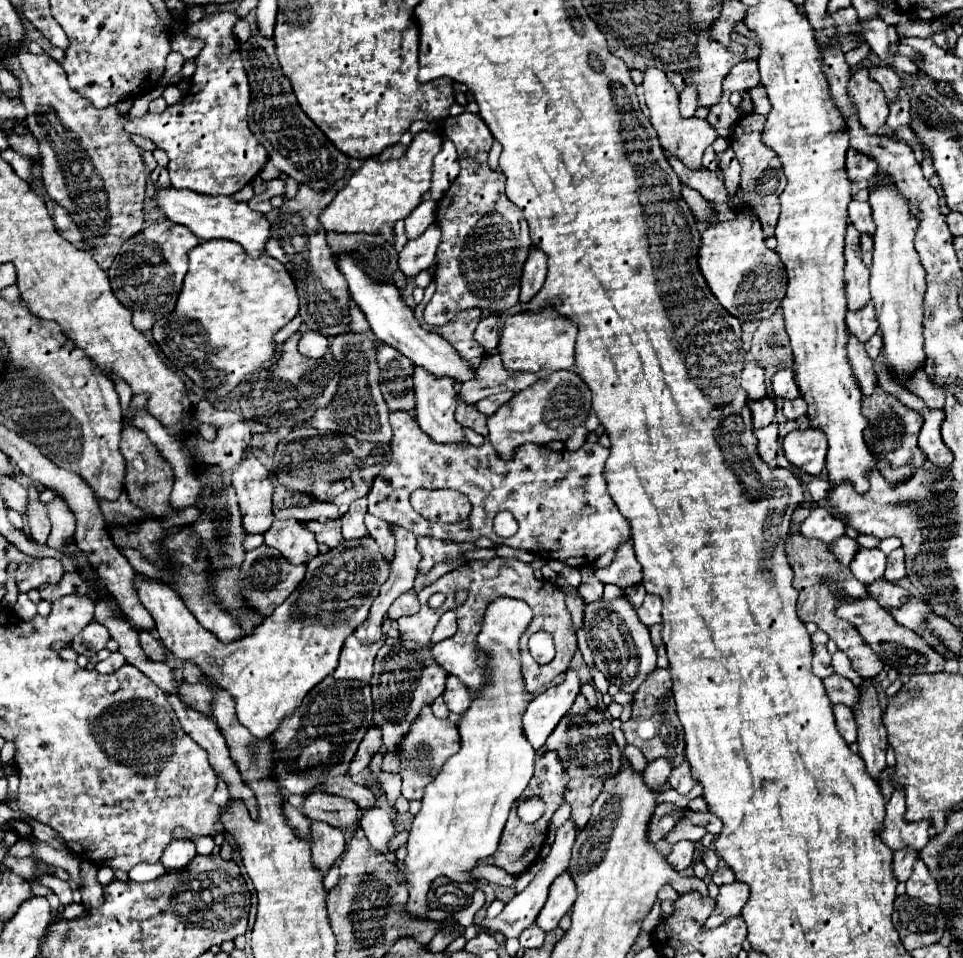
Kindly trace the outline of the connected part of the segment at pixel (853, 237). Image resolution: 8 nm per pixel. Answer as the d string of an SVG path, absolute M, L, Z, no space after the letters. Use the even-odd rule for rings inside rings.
M848 224L846 230L846 246L844 246L846 266L844 266L844 290L850 310L858 310L860 306L866 306L870 300L870 288L868 278L870 270L864 266L860 256L860 232L854 228L854 224Z

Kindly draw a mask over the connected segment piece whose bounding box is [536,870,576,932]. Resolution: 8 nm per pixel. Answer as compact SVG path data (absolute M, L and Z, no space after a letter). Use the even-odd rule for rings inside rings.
M562 872L550 886L550 894L548 894L548 900L544 904L544 908L540 910L540 916L536 920L536 924L544 930L544 932L550 932L558 926L560 918L572 908L576 900L576 886L574 886L574 880L570 876L570 872Z

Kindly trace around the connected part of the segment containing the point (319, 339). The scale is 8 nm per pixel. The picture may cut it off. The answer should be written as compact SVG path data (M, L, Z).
M312 330L304 332L300 342L298 342L298 352L302 356L310 356L310 358L320 358L324 356L328 350L328 338L322 334L316 334Z

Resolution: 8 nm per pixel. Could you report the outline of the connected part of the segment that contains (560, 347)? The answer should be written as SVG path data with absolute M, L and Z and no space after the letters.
M552 306L544 310L524 310L506 318L500 334L500 356L508 370L526 370L526 372L554 372L570 370L574 366L574 344L578 336L578 326L568 318L560 316Z

